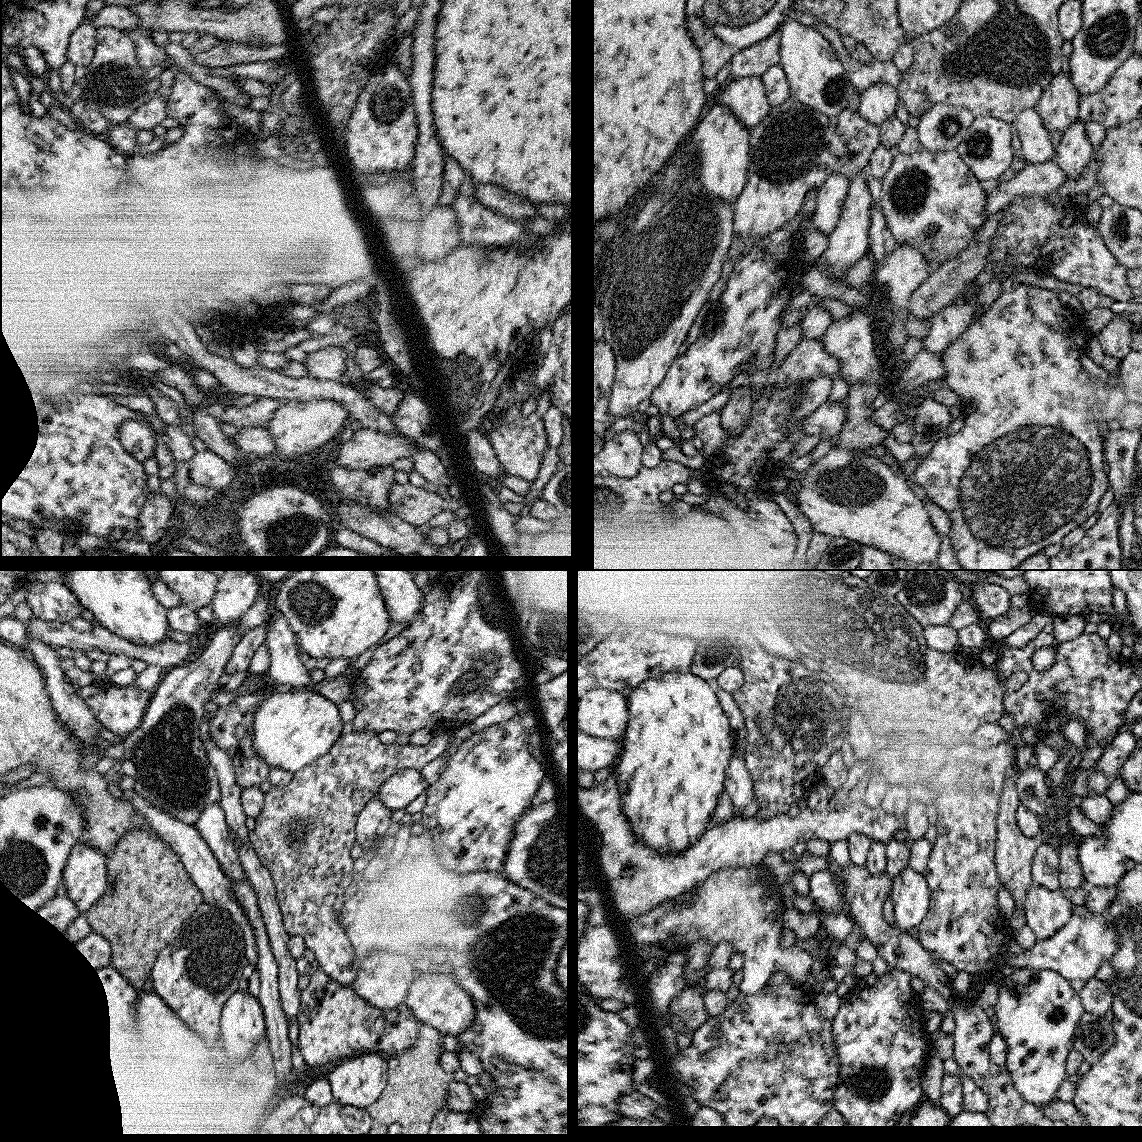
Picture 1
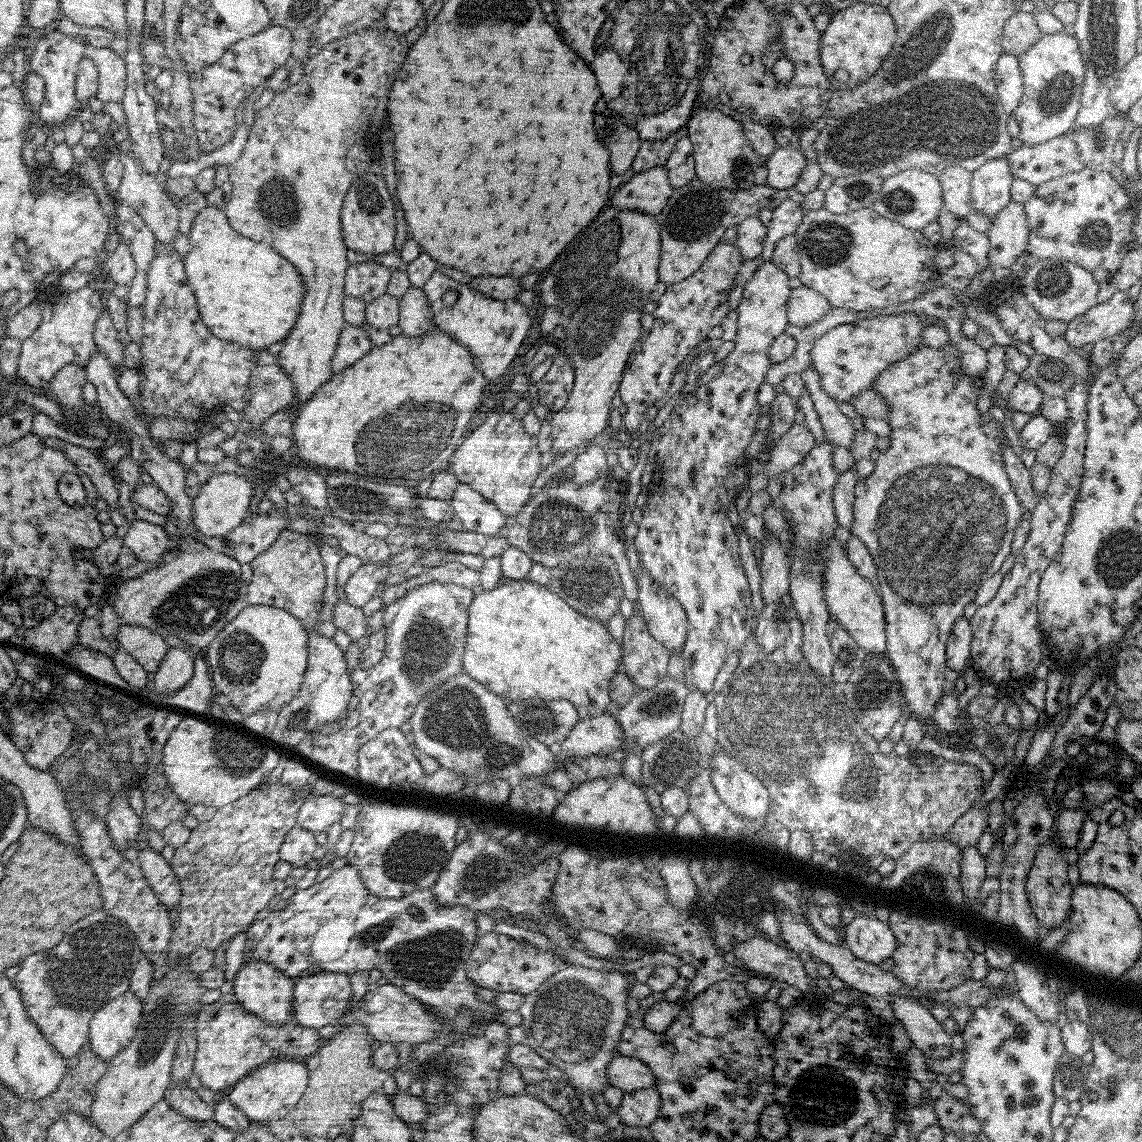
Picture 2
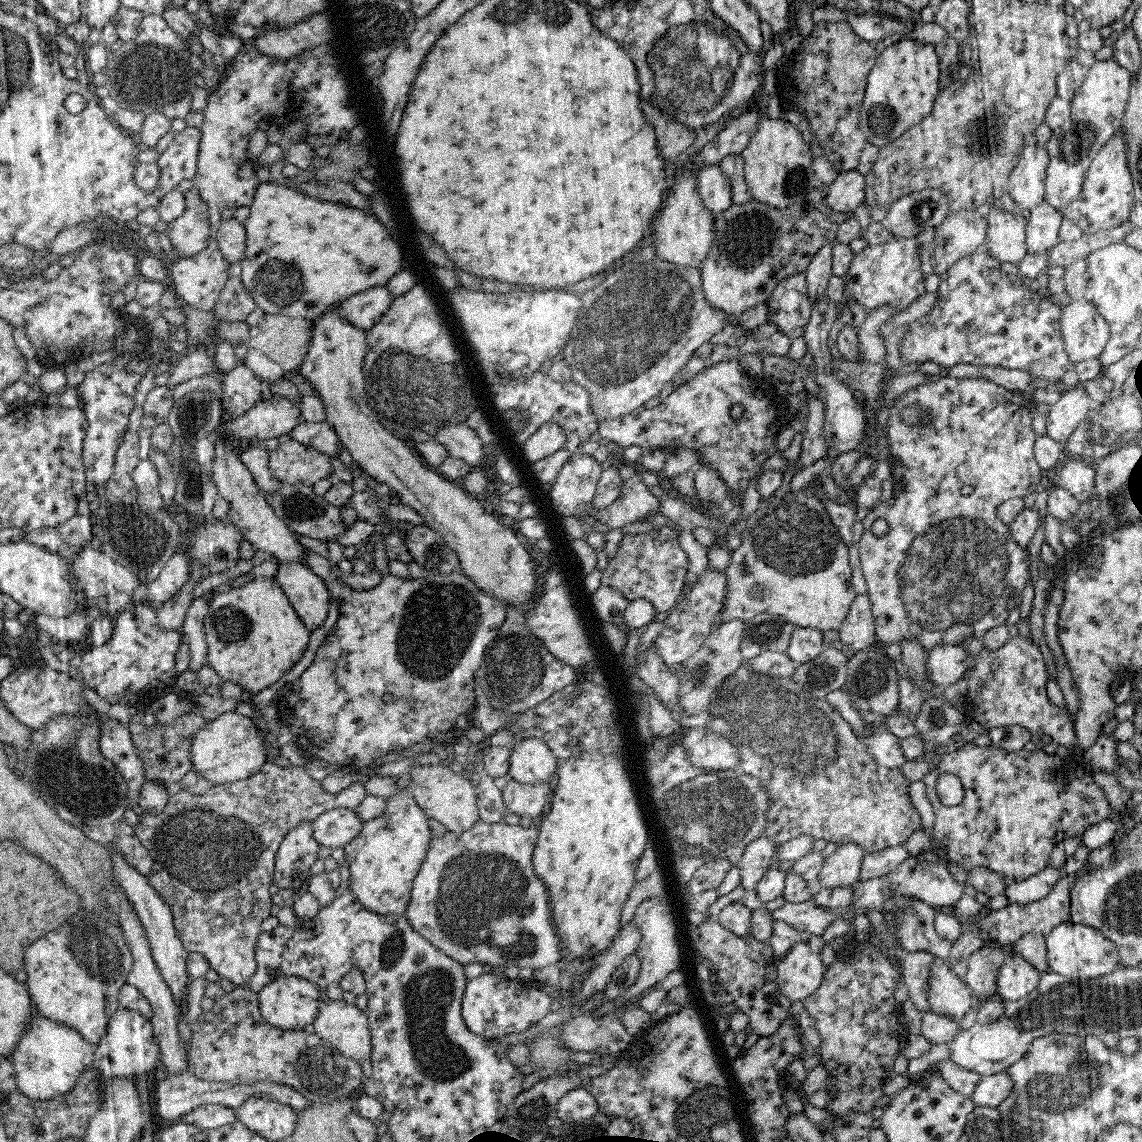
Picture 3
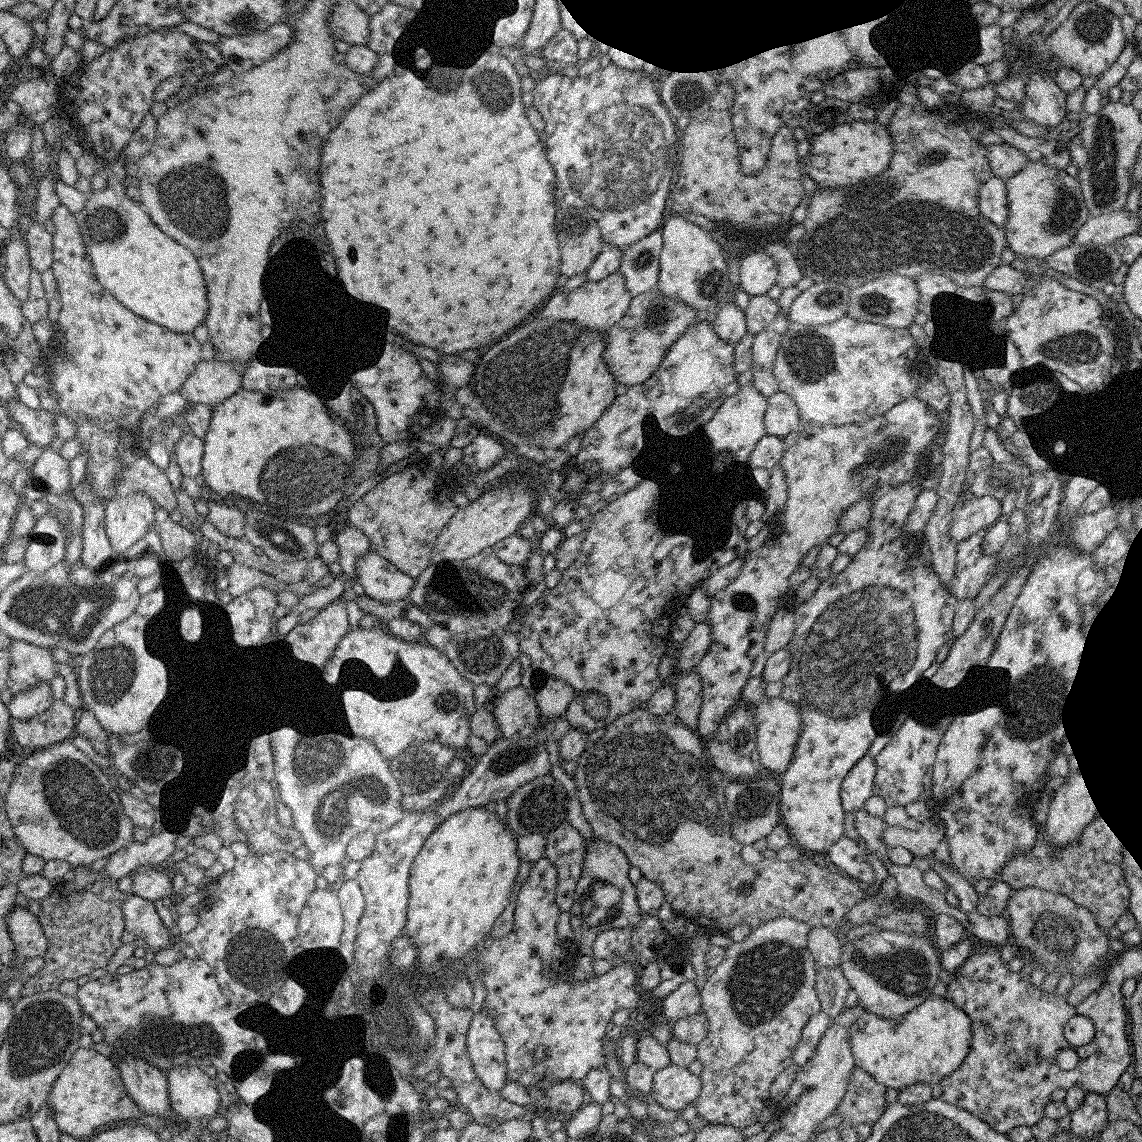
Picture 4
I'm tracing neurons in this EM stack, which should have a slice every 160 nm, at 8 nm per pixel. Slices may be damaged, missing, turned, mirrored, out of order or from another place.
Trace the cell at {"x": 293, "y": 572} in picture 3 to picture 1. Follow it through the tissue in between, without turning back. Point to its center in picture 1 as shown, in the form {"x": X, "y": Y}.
{"x": 402, "y": 597}

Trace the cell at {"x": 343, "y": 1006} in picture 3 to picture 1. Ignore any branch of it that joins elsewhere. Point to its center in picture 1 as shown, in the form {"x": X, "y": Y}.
{"x": 433, "y": 998}

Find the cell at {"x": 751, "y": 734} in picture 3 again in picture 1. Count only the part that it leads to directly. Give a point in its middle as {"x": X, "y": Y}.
{"x": 863, "y": 641}

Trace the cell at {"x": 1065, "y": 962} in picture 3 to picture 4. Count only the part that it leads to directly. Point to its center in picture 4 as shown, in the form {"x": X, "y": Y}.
{"x": 925, "y": 1048}

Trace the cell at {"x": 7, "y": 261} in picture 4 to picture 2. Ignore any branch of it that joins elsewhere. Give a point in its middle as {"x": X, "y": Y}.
{"x": 107, "y": 337}

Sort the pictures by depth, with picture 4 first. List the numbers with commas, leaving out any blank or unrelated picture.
4, 2, 1, 3

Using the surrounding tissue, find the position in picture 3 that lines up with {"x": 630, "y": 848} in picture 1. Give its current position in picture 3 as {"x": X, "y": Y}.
{"x": 548, "y": 898}

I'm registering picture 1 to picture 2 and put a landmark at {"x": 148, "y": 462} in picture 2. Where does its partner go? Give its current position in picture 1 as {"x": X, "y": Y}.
{"x": 216, "y": 403}

